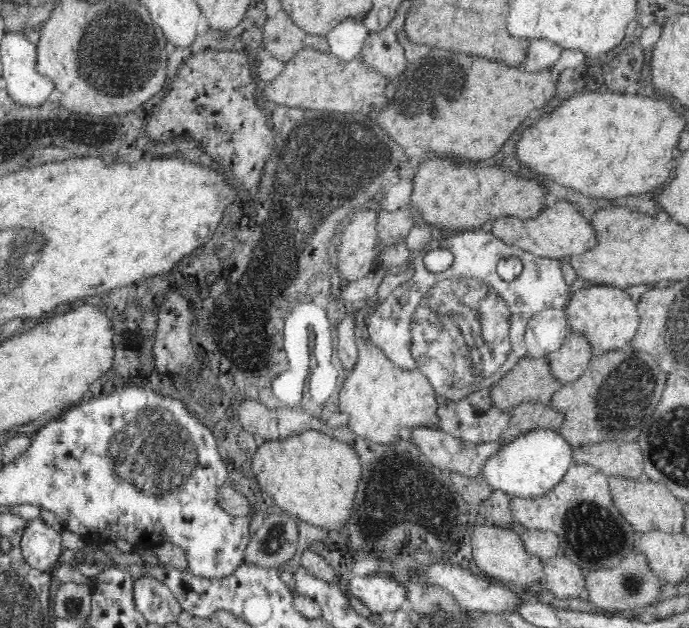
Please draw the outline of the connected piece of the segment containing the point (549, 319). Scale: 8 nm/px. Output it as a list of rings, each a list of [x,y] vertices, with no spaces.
[[[543,309],[532,315],[525,330],[526,353],[546,357],[558,350],[568,333],[567,316],[561,309]]]

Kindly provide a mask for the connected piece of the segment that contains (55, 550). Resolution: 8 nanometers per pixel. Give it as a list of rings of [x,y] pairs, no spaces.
[[[40,516],[26,521],[22,530],[21,554],[30,566],[50,571],[59,562],[61,532],[48,525]]]

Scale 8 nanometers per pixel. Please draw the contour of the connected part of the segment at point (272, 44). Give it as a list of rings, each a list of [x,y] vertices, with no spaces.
[[[284,8],[274,16],[268,16],[263,30],[263,42],[266,42],[267,51],[283,62],[294,59],[304,46],[312,45],[322,51],[330,50],[326,36],[306,33]]]

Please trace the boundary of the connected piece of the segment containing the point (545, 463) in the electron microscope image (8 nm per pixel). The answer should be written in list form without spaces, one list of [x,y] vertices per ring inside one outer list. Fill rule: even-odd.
[[[534,427],[522,431],[515,439],[500,443],[494,454],[483,462],[481,472],[493,489],[503,490],[509,496],[541,495],[554,483],[562,480],[573,465],[573,447],[559,430],[552,427]]]

